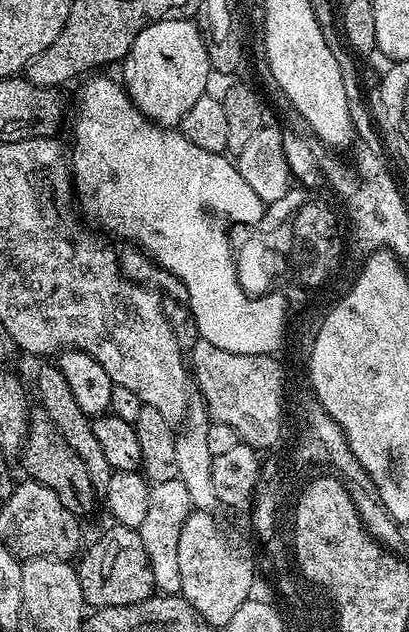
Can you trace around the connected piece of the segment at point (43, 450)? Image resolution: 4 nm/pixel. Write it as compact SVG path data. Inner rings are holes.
M42 408L30 411L27 420L27 435L23 438L21 463L28 479L32 482L45 484L45 488L53 488L53 493L59 497L61 504L69 508L76 516L84 516L95 506L97 491L93 480L89 480L89 468L85 468L85 460L77 456L77 452L61 436L57 424L49 420L49 416Z

